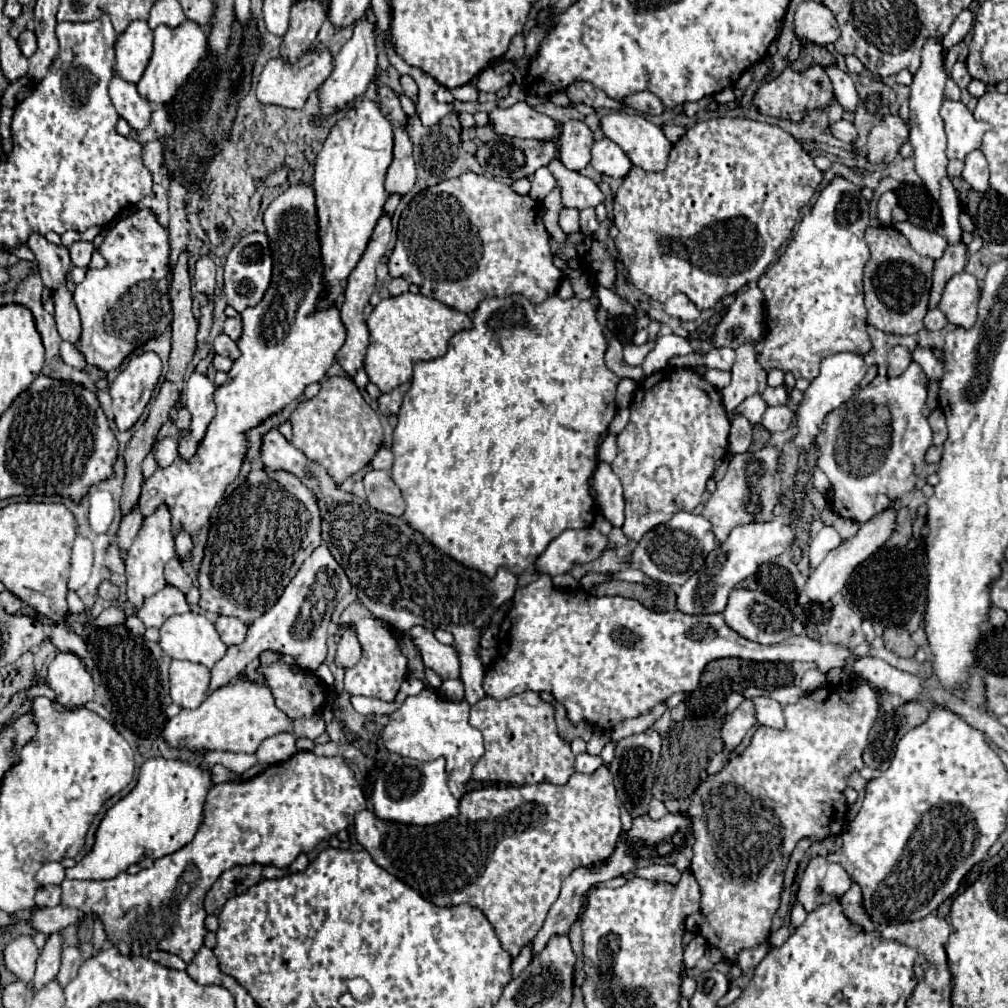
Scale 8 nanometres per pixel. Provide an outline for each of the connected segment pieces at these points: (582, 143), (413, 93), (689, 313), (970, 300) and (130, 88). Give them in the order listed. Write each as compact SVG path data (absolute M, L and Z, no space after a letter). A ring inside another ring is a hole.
M567 120L561 126L559 138L559 160L569 170L583 170L591 160L593 134L581 120Z
M401 76L399 82L403 86L403 94L415 102L417 100L417 84L415 84L415 80L411 76Z
M675 294L665 302L665 312L673 318L679 318L683 322L689 320L697 320L699 318L699 310L697 306L685 296L685 294Z
M969 272L955 274L939 302L939 310L947 316L947 320L955 326L971 328L977 320L977 306L979 306L979 286L977 278Z
M113 74L111 86L109 86L109 96L113 100L117 114L129 122L133 132L139 132L145 126L149 126L153 108L145 98L139 96L135 84L129 84L129 82L121 80L117 74Z

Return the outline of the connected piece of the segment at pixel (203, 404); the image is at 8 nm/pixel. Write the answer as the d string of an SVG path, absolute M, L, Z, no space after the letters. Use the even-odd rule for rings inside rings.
M197 370L189 376L187 380L187 400L185 406L189 408L193 420L191 420L191 434L179 444L179 454L183 458L189 458L195 454L199 440L205 436L205 430L209 422L215 416L215 402L213 402L213 392L215 384L205 376L199 374Z

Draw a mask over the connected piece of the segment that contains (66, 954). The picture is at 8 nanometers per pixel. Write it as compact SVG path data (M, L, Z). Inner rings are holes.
M69 946L63 950L63 960L61 960L61 970L57 974L57 980L61 986L65 986L71 978L77 976L77 970L81 968L83 958L81 958L81 948L79 946Z

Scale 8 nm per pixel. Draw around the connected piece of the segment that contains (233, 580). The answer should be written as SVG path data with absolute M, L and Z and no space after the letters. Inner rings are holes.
M251 470L247 482L235 488L219 508L219 516L217 524L213 524L209 530L205 558L201 564L199 606L223 616L237 616L241 622L251 624L279 600L285 586L297 574L301 562L305 562L305 558L309 558L309 554L313 554L313 550L321 546L319 506L313 494L293 474Z

